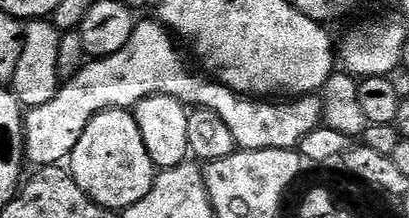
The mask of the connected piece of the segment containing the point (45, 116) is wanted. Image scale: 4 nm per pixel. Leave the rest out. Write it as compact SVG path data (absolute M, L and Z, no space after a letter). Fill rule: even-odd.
M155 19L152 20L144 20L141 24L139 21L133 27L132 36L129 38L128 44L122 46L122 50L116 53L115 56L96 58L91 62L85 63L75 80L67 81L57 91L56 96L50 98L50 102L46 102L37 108L27 109L24 117L24 142L25 145L30 146L31 163L33 160L36 166L56 166L61 162L67 161L72 155L78 138L83 134L84 127L96 113L104 111L105 108L131 109L142 98L156 96L160 92L167 96L178 98L181 104L185 106L197 106L214 110L214 114L219 114L222 122L226 122L226 127L230 130L230 134L234 134L236 143L241 149L286 148L292 150L311 131L321 127L321 101L315 95L314 97L300 96L297 100L286 101L285 104L263 104L260 101L263 99L243 100L234 89L227 88L224 84L215 84L214 81L207 80L204 76L195 76L194 73L187 72L184 69L184 60L180 57L179 50L176 49L177 41L174 39L173 33L169 32L163 24Z

